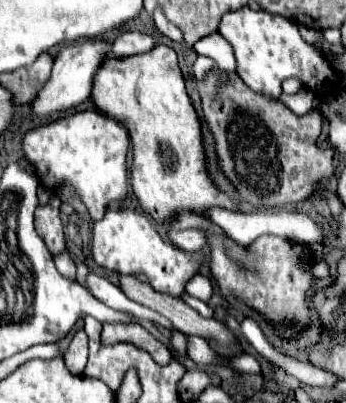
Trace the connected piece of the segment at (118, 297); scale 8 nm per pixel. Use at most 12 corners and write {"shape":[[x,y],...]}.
{"shape":[[87,274],[85,288],[109,308],[145,322],[175,326],[161,314],[129,300],[109,280]]}

